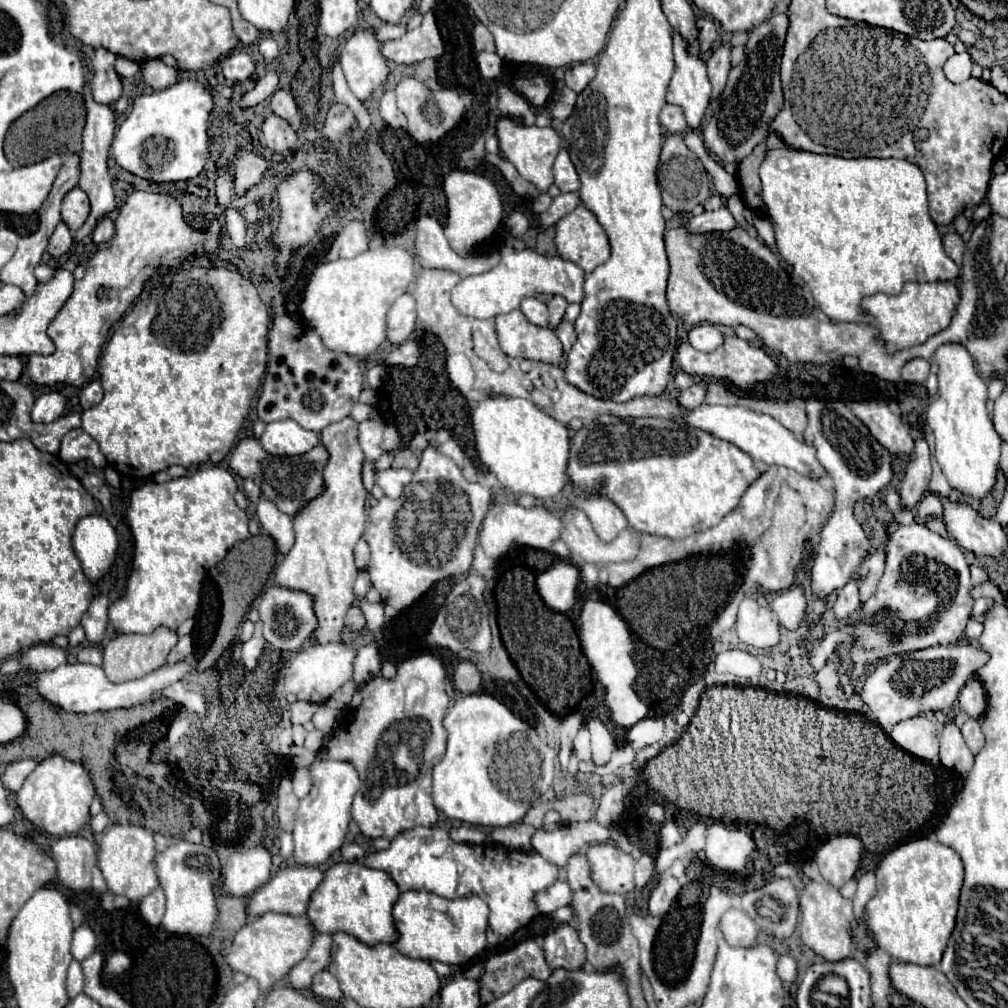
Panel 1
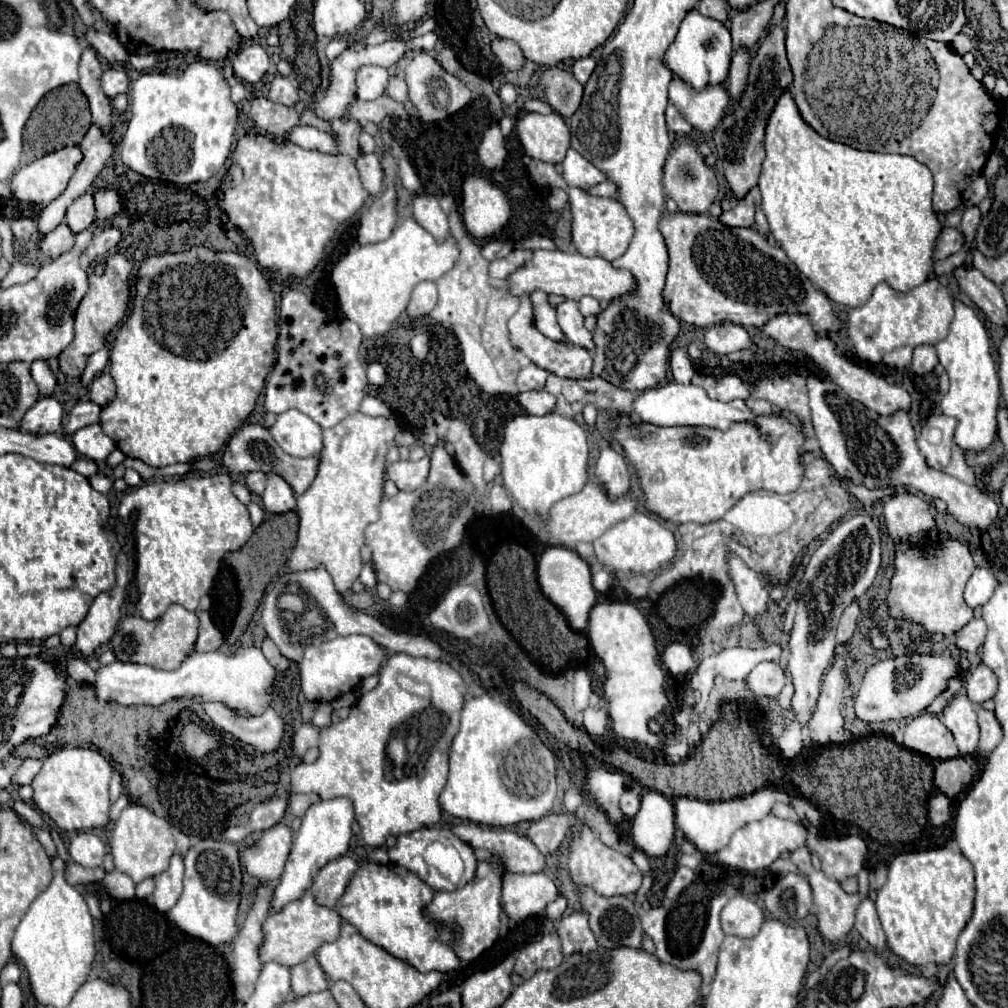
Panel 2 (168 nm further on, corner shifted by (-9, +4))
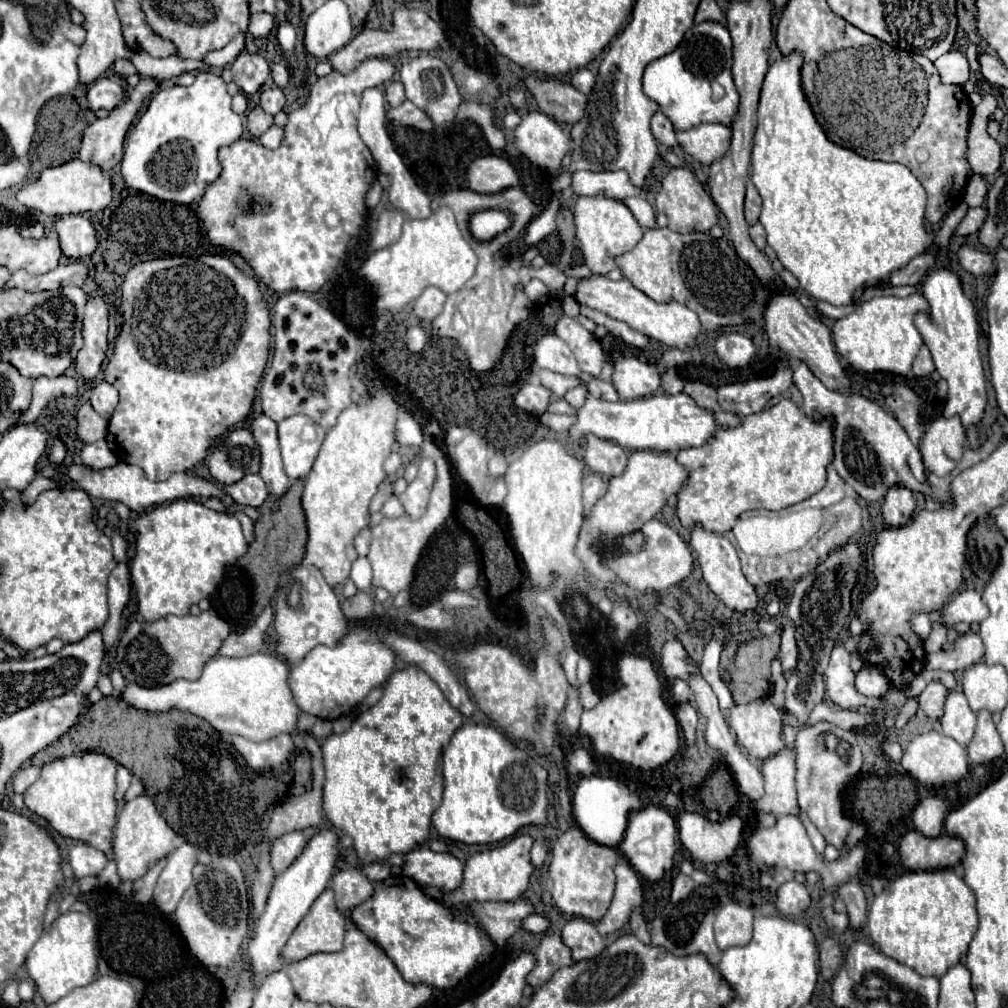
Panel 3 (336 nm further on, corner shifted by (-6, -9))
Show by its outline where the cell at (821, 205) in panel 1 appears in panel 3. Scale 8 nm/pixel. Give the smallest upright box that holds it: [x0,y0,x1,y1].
[752,51,932,305]

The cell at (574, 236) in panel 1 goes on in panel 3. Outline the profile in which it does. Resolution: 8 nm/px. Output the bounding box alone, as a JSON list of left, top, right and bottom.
[574,197,642,273]

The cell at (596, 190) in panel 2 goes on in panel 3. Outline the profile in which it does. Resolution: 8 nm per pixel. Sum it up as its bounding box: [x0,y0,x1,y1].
[624,197,656,229]

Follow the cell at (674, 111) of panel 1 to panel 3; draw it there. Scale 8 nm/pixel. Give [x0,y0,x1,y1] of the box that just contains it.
[650,111,678,147]

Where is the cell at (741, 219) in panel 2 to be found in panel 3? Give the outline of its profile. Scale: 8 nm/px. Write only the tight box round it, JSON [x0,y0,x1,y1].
[750,223,766,251]

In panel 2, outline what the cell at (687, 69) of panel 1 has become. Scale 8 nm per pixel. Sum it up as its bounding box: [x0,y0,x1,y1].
[669,76,729,132]

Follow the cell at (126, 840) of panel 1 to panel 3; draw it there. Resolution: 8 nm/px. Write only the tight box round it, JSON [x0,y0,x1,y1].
[114,791,176,881]

